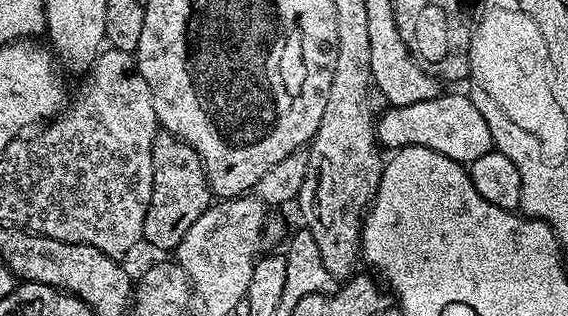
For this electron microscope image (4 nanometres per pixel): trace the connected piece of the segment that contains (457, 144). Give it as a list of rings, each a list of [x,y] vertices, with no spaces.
[[[447,94],[435,96],[426,102],[414,102],[414,106],[389,107],[387,111],[379,113],[376,138],[388,150],[422,146],[465,166],[494,148],[492,128],[487,118],[480,113],[479,106],[464,96]]]

